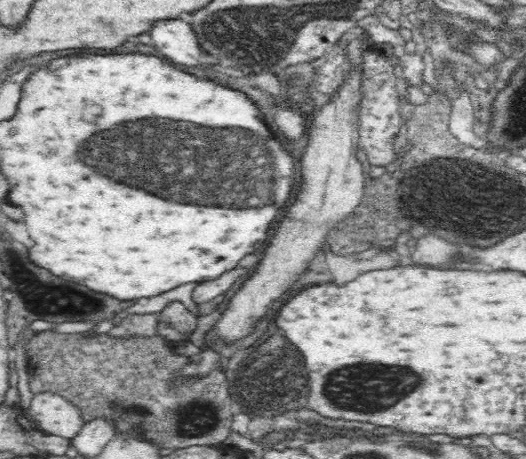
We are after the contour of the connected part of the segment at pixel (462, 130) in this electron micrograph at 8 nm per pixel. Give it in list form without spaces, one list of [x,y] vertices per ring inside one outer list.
[[[469,91],[451,102],[451,134],[465,147],[475,147],[486,150],[487,141],[473,132],[476,120],[473,106],[469,98]]]

